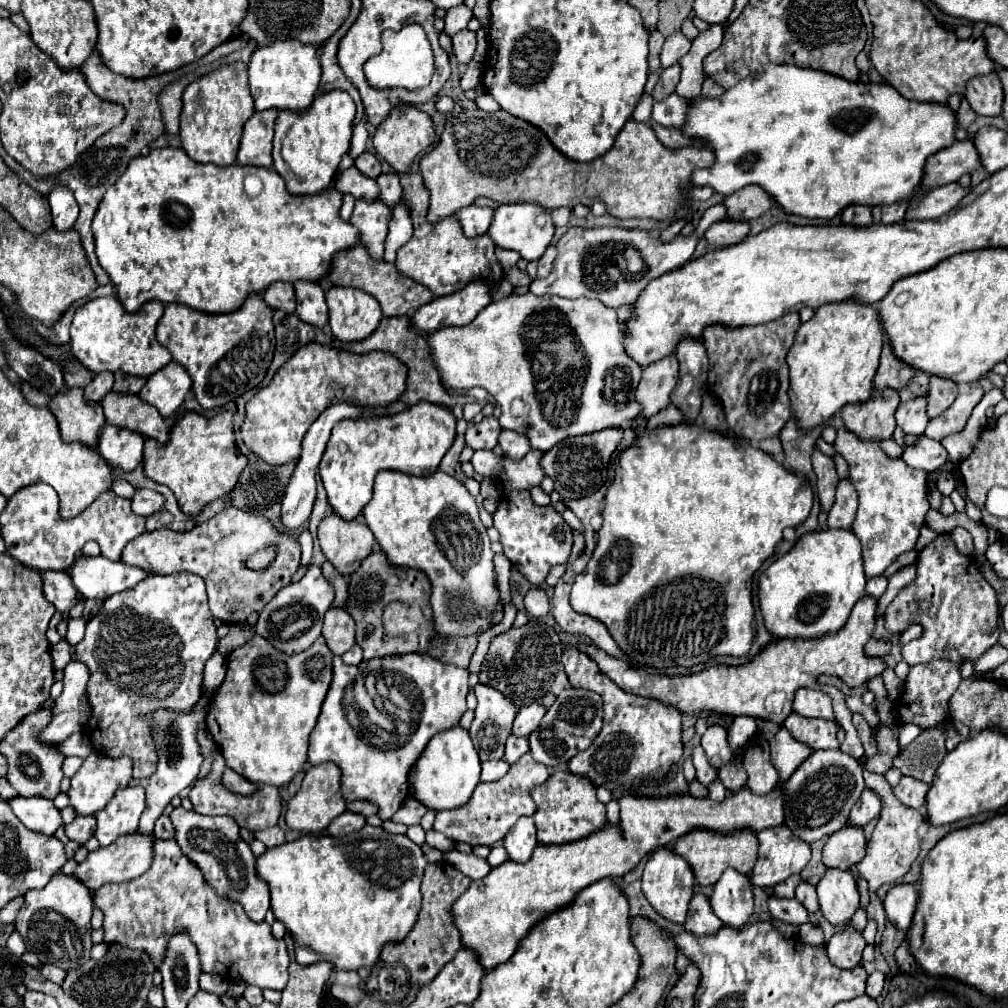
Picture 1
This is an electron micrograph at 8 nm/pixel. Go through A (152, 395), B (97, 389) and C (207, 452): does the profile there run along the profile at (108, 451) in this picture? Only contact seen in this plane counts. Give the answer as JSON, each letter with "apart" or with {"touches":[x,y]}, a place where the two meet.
{"A":"apart","B":"apart","C":{"touches":[142,450]}}

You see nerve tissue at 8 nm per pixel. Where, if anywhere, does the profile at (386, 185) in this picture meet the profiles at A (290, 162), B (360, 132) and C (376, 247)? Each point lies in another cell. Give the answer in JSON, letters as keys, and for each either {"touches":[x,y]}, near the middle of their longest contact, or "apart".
{"A":"apart","B":"apart","C":{"touches":[383,202]}}

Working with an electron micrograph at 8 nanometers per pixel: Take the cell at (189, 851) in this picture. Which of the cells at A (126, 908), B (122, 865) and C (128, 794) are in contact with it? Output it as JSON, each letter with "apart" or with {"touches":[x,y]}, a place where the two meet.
{"A":{"touches":[212,887]},"B":"apart","C":"apart"}

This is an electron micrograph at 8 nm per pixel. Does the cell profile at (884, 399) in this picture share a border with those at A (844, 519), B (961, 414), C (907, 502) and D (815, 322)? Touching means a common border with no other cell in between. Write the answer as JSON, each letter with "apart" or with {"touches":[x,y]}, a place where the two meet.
{"A":"apart","B":"apart","C":{"touches":[859,438]},"D":{"touches":[856,403]}}

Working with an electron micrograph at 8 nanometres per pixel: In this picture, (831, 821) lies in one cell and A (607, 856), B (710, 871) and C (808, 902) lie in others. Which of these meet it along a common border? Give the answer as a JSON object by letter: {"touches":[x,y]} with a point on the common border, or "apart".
{"A":{"touches":[784,802]},"B":"apart","C":"apart"}

